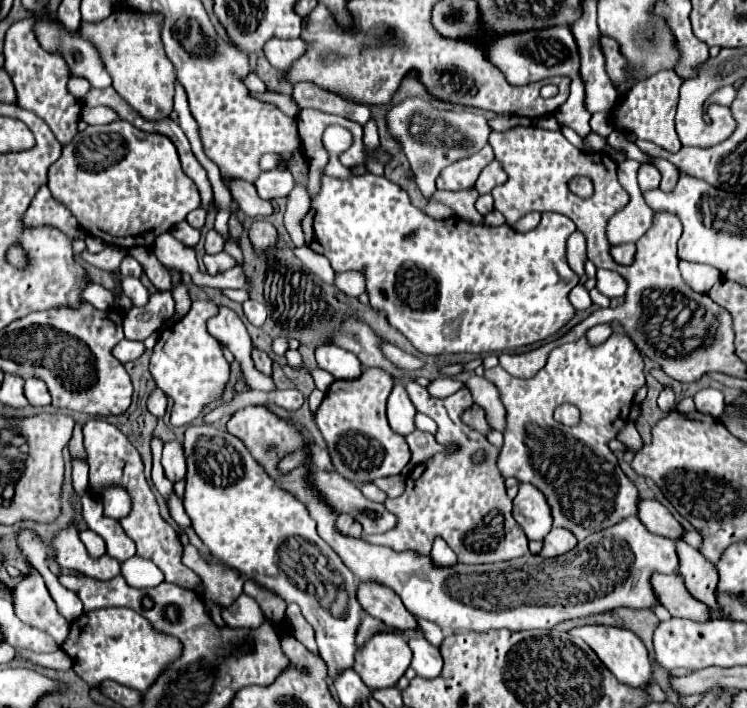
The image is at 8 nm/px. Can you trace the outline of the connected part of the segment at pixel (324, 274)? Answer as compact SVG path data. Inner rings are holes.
M305 245L305 247L299 247L299 249L295 251L295 255L303 261L303 265L305 265L307 269L311 269L313 273L317 273L323 281L333 283L333 269L331 269L327 257L315 253L315 251L309 249L307 245Z

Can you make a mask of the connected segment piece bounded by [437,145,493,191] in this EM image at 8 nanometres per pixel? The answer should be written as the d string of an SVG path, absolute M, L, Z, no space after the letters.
M489 145L467 159L455 161L453 165L449 165L441 171L441 175L437 179L437 189L441 187L447 191L459 191L459 189L473 187L479 173L483 171L483 167L491 161L493 161L493 149Z

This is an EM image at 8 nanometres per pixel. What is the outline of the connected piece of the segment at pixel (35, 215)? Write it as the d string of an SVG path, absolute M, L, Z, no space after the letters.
M43 185L39 189L39 193L35 195L33 203L29 205L29 209L23 213L21 217L25 227L55 227L61 233L67 233L67 237L73 239L85 239L87 233L83 231L83 227L77 223L77 219L71 215L71 211L63 205L59 205L49 189Z

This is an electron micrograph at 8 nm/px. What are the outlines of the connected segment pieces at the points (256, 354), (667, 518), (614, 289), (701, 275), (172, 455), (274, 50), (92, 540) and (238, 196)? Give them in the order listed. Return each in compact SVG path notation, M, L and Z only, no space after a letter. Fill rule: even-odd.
M253 349L253 363L255 363L257 371L261 371L263 375L271 375L271 359L267 353Z
M641 499L639 501L639 519L655 535L669 537L673 541L679 541L685 535L683 527L677 523L677 519L667 511L667 507L663 507L655 499L651 499L651 501Z
M597 269L597 289L607 297L621 297L621 295L625 295L627 283L615 271Z
M681 259L679 269L681 269L685 283L697 293L707 293L721 279L721 271L707 263L695 263L695 261Z
M171 441L163 445L163 469L165 477L173 483L185 479L185 455L181 443Z
M271 39L265 47L263 53L267 57L267 61L279 71L279 73L287 73L291 69L291 63L295 63L299 57L303 57L307 53L309 43L307 41L299 41L299 39Z
M83 531L83 533L79 533L79 537L81 537L81 541L83 541L83 545L87 547L87 551L89 551L89 555L93 555L93 557L101 557L103 553L105 553L105 541L95 533L95 531Z
M233 181L229 185L229 191L231 191L233 199L239 203L239 209L247 217L267 217L267 215L273 213L271 203L257 195L255 185L245 183L245 181Z

